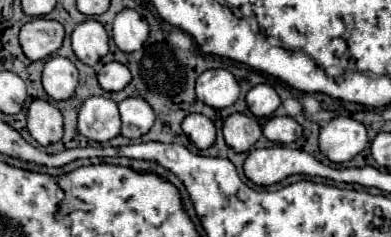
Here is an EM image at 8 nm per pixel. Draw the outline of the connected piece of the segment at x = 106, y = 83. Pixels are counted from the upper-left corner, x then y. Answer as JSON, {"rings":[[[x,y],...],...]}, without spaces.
{"rings":[[[107,62],[97,74],[99,84],[107,92],[119,92],[131,82],[131,72],[121,62]]]}

